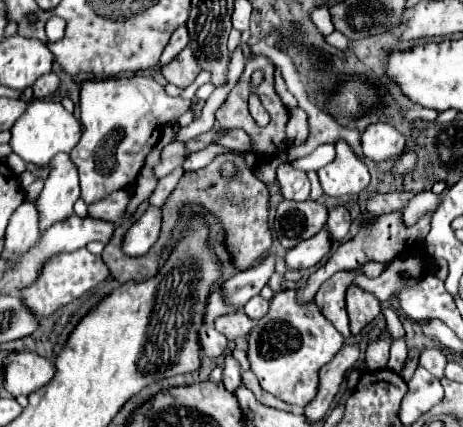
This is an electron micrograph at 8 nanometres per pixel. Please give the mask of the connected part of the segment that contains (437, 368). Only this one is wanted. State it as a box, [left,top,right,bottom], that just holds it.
[419,349,447,379]

